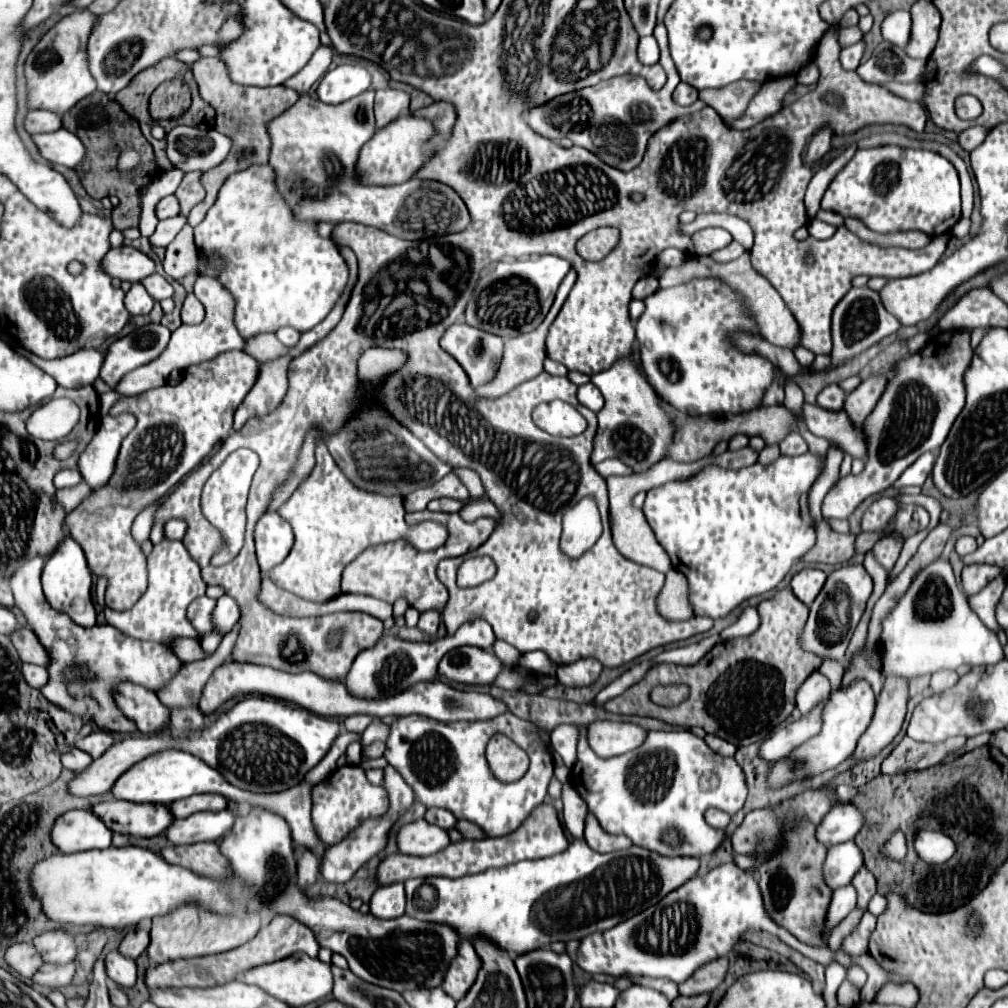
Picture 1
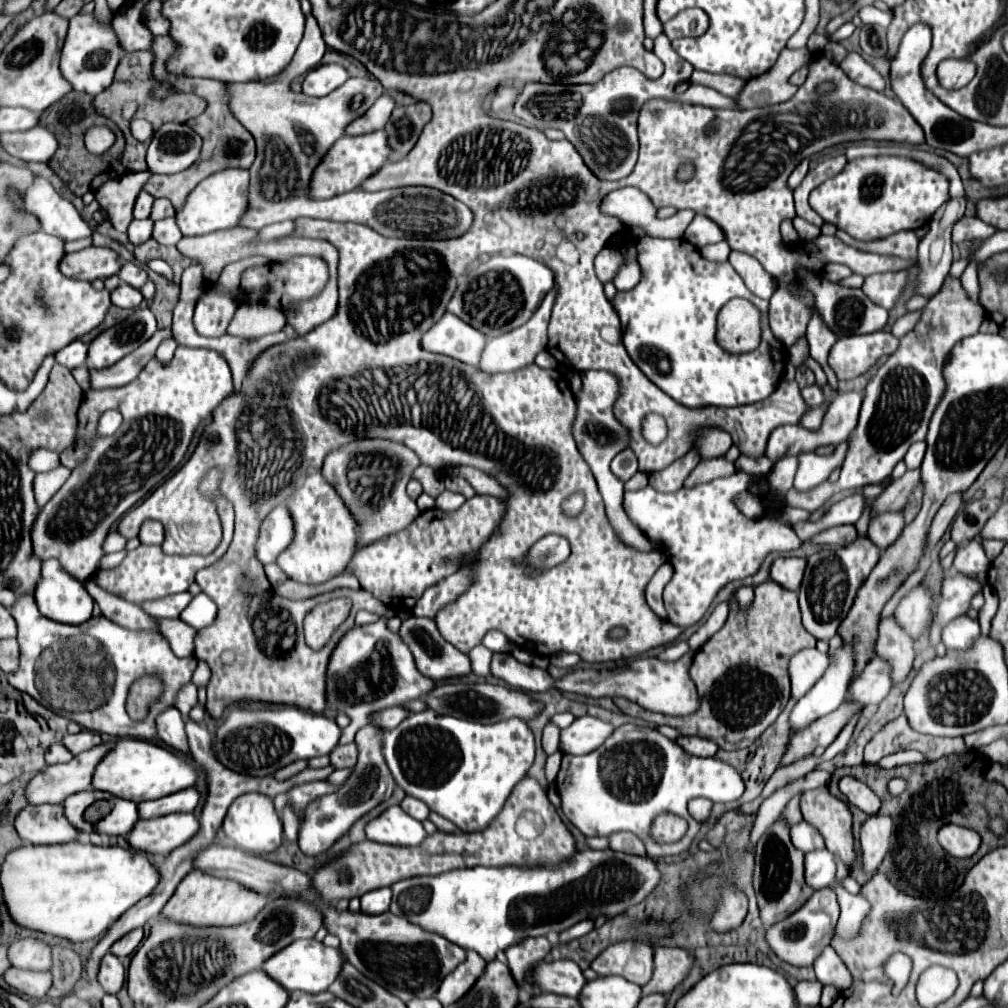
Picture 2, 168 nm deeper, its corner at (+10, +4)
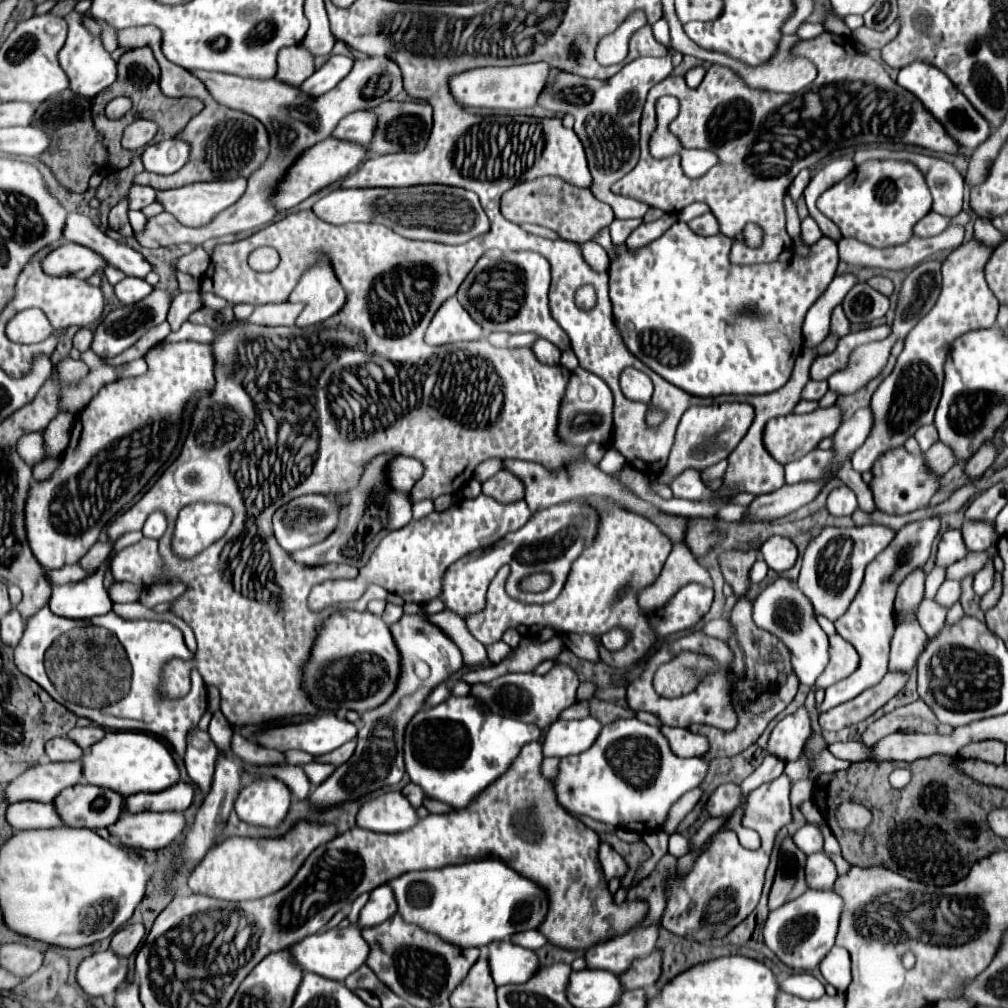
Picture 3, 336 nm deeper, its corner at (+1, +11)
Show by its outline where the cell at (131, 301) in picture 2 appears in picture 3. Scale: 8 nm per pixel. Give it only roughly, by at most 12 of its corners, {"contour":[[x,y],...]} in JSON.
{"contour":[[123,278],[115,296],[135,304],[153,292],[141,278]]}

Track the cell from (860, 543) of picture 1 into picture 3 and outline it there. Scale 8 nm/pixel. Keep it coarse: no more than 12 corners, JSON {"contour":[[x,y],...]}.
{"contour":[[941,442],[925,452],[929,472],[943,476],[955,464]]}

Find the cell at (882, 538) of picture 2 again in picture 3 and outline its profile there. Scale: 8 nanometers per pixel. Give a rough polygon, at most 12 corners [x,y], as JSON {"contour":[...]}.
{"contour":[[905,448],[873,464],[877,510],[905,516],[925,508],[939,476]]}

